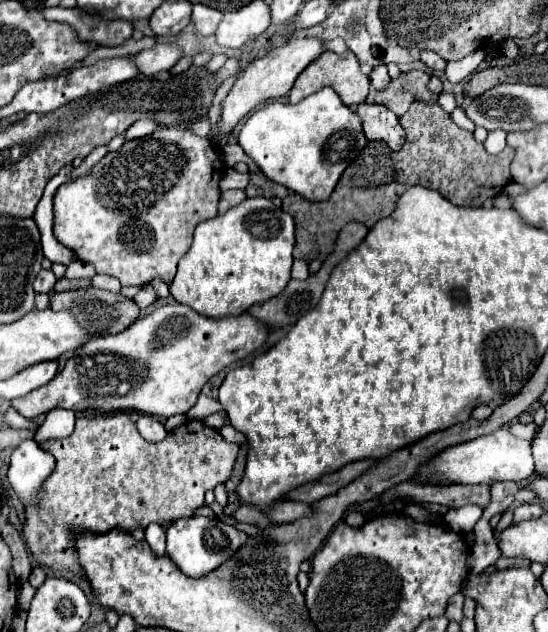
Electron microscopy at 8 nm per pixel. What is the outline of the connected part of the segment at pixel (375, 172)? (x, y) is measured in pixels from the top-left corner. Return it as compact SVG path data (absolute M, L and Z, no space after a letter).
M415 101L409 111L399 117L399 123L405 129L403 147L393 151L383 141L369 141L357 161L345 169L329 201L311 203L297 193L283 199L283 209L295 219L295 259L325 261L335 249L339 231L347 223L357 221L371 229L379 219L393 213L395 201L411 185L435 189L457 207L479 207L501 193L501 185L509 181L509 163L515 157L513 147L505 147L501 155L489 155L483 143L475 141L473 133L457 127L441 105Z

